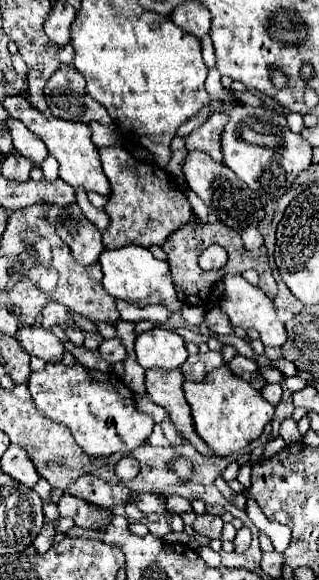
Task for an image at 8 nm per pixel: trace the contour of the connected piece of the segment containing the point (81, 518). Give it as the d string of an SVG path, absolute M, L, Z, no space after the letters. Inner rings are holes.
M68 493L60 497L58 511L60 511L60 517L70 517L82 529L100 529L100 527L106 527L108 521L112 519L110 509L92 507L78 497L70 497Z

